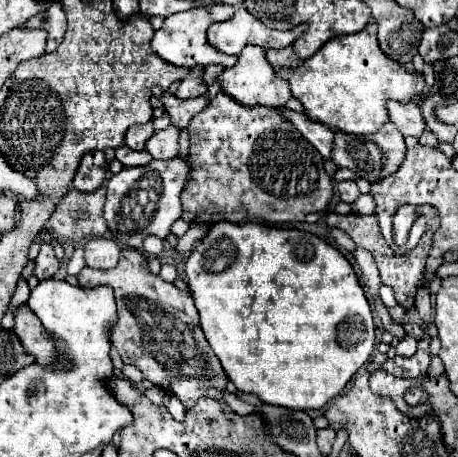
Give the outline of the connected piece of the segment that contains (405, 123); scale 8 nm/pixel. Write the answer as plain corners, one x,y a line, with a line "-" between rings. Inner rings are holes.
388,102
390,120
398,126
404,136
422,136
424,118
420,114
420,106
416,102

